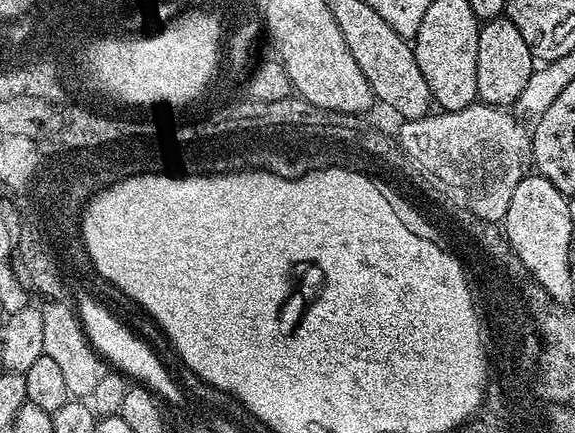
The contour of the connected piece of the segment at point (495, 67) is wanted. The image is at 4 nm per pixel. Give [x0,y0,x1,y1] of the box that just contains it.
[475,16,535,108]

